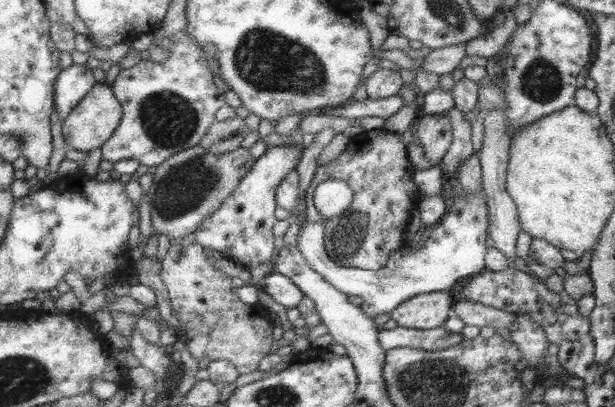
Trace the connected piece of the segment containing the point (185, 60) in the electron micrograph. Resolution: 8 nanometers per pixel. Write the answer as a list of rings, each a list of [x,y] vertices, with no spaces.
[[[185,29],[175,32],[172,39],[174,44],[163,63],[143,59],[135,66],[119,69],[110,88],[121,104],[121,119],[109,139],[101,144],[101,159],[113,164],[120,159],[129,158],[141,165],[156,167],[170,155],[197,145],[214,120],[215,111],[224,104],[224,93],[220,93],[213,84],[213,75],[197,42],[187,36]]]

